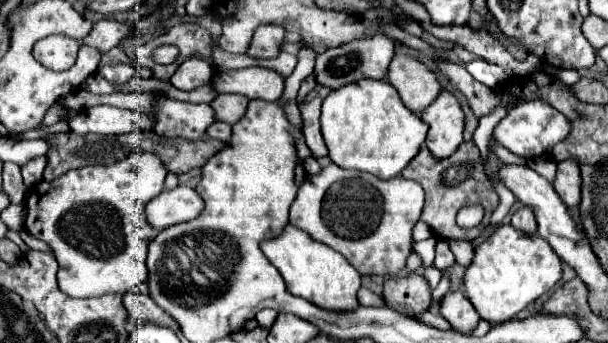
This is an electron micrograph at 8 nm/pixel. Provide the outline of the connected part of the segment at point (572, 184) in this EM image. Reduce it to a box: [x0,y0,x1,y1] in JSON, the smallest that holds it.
[553,158,581,208]

